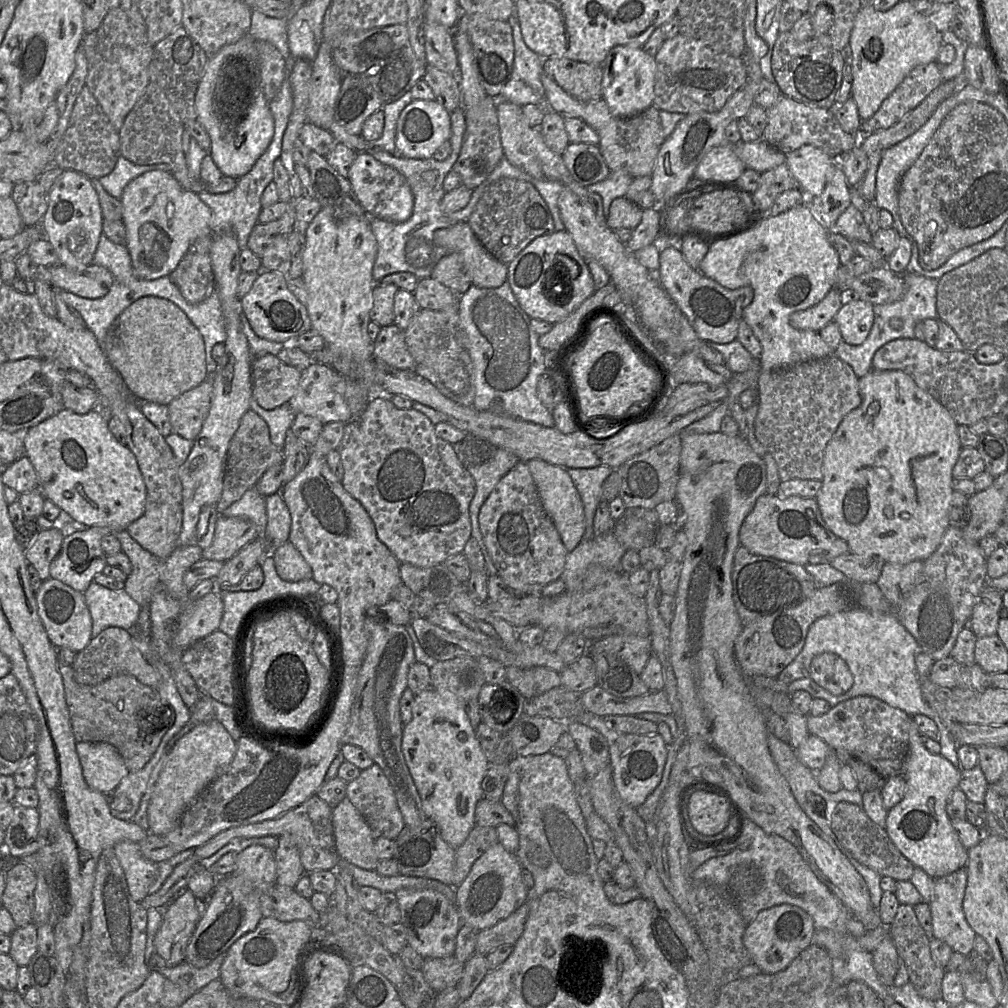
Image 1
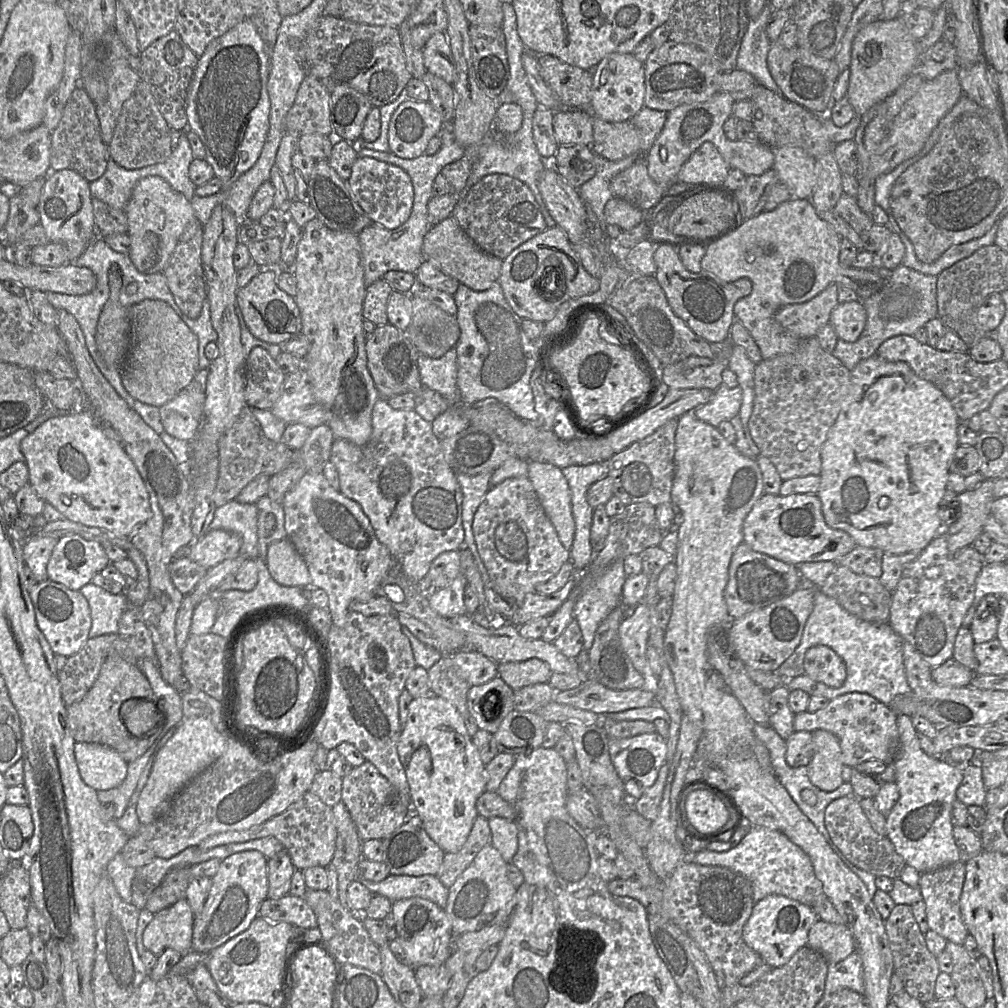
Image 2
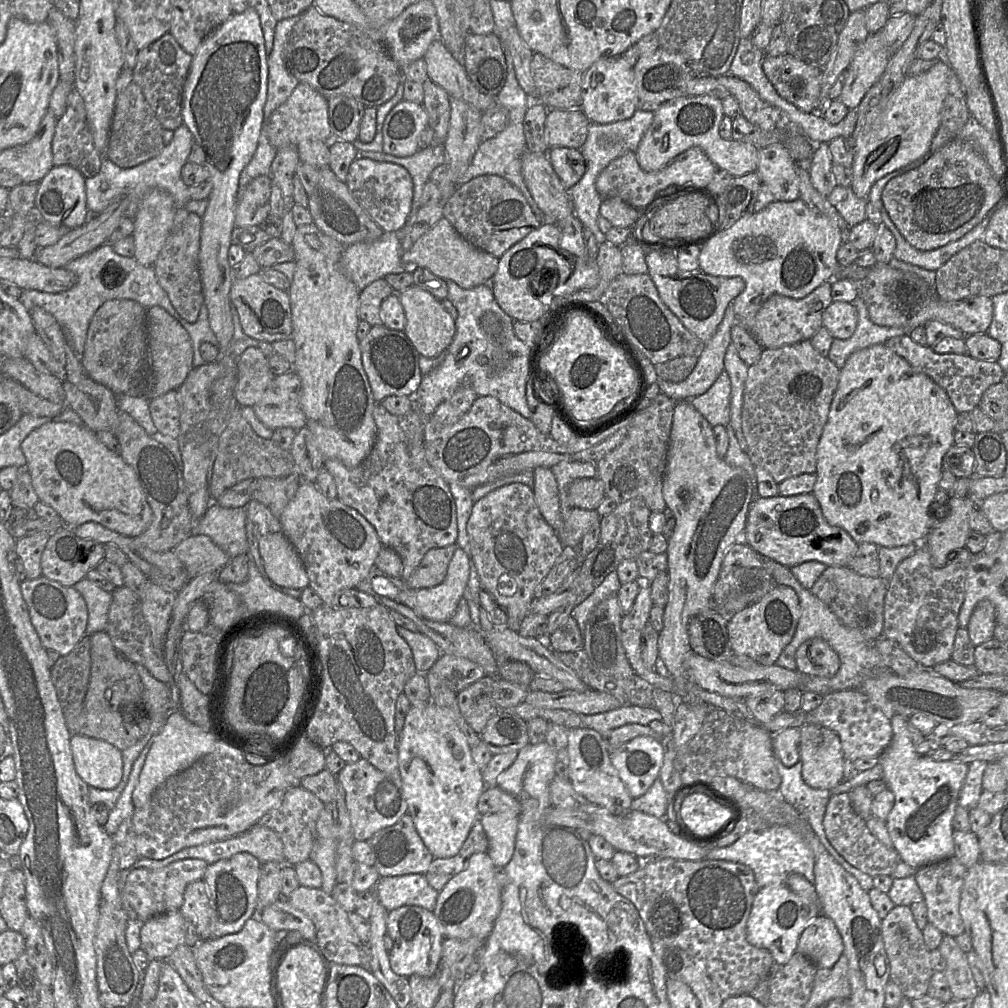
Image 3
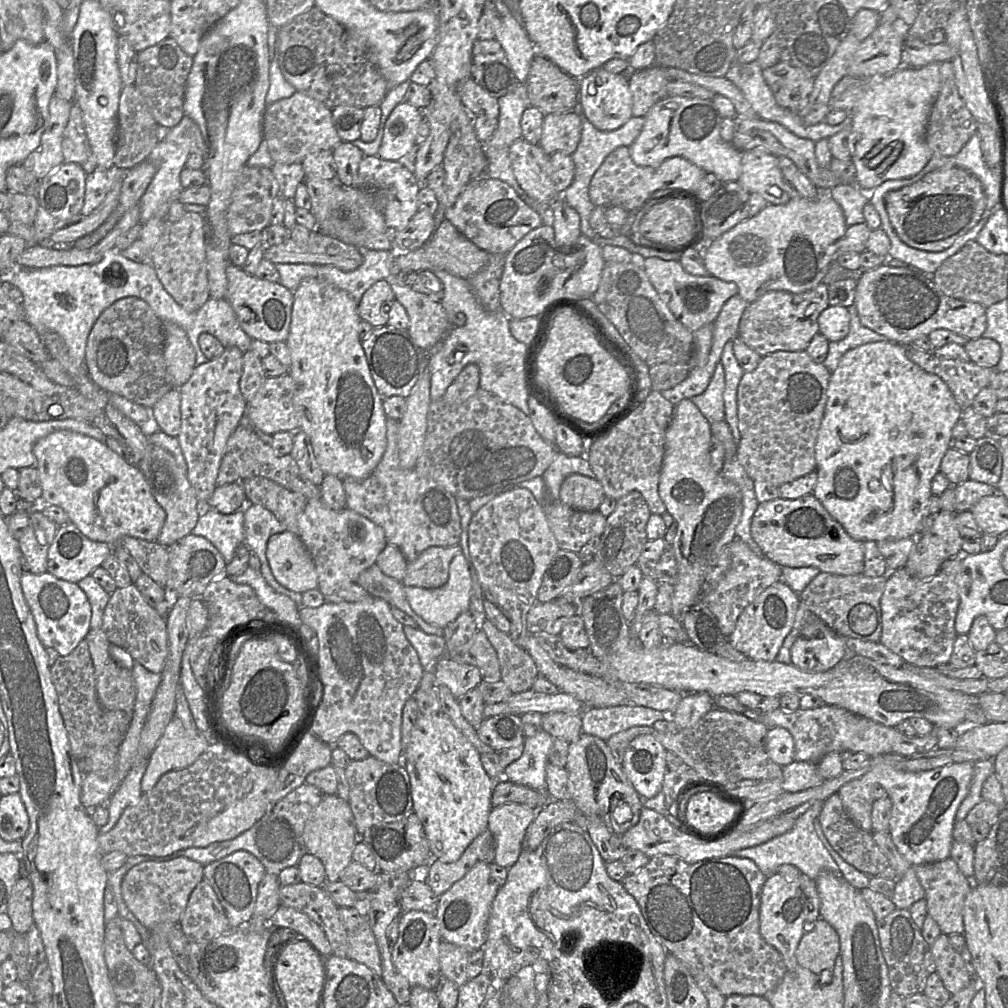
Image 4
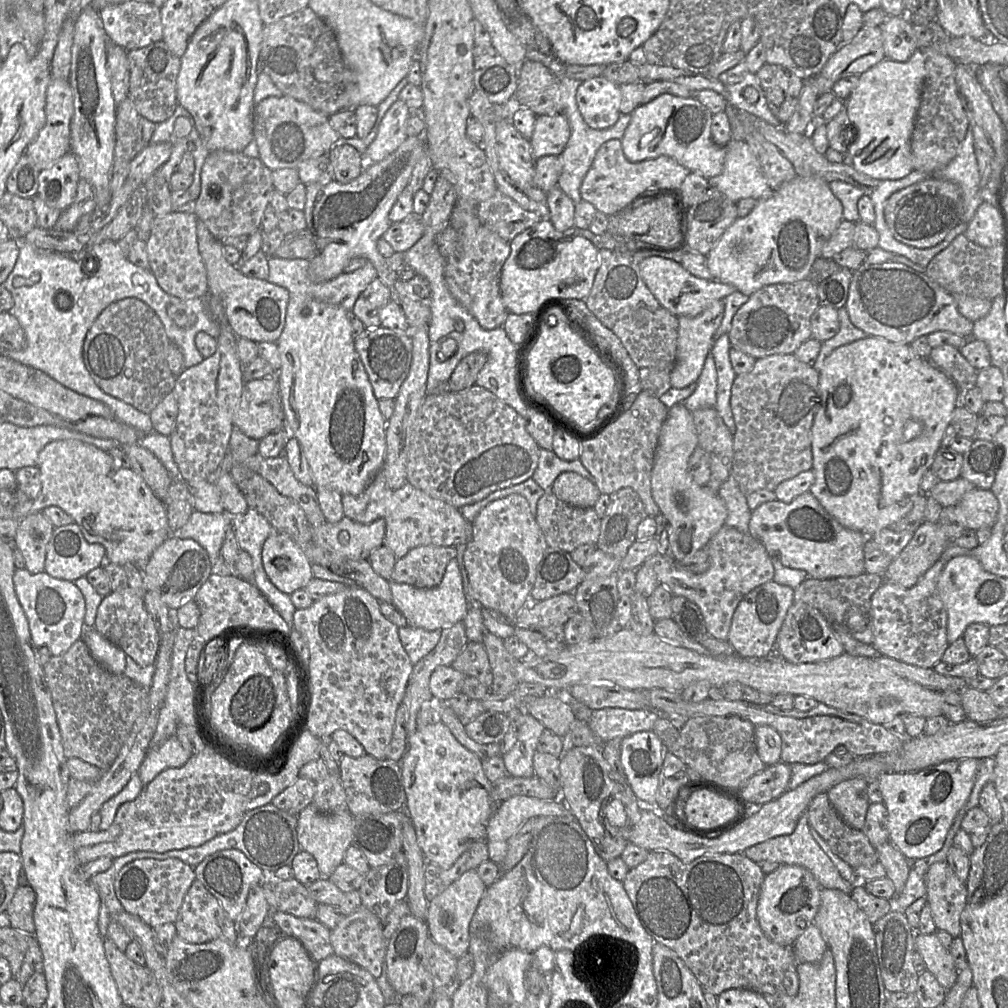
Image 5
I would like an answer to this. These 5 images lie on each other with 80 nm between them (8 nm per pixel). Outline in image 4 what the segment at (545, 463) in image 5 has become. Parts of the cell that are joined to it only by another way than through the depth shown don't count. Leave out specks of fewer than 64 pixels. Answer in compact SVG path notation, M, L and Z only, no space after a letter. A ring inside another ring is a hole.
M557 452L551 464L543 475L547 498L559 500L559 490L563 480L572 473L579 473L590 478L596 478L585 455L569 456Z

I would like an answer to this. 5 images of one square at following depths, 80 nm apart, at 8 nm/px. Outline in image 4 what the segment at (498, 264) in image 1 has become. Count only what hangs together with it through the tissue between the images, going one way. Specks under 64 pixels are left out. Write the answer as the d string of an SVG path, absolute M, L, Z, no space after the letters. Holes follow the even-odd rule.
M443 220L431 238L421 247L405 254L395 254L396 269L404 271L444 270L451 275L467 279L482 269L488 262L489 253L466 239L448 220Z

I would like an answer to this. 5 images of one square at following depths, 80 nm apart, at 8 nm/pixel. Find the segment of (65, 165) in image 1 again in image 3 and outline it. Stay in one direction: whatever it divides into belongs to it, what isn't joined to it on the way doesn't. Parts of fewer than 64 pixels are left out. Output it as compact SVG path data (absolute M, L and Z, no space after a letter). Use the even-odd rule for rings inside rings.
M73 88L68 95L65 112L56 123L52 151L53 166L69 165L77 169L85 178L95 176L100 170L104 155L94 145L85 102L77 89Z

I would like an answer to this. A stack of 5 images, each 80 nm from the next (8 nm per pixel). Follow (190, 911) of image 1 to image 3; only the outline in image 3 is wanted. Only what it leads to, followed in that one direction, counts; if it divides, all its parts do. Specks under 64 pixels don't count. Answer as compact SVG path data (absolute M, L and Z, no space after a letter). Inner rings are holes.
M180 910L146 921L140 931L141 948L156 960L168 960L180 945L187 944L188 927Z

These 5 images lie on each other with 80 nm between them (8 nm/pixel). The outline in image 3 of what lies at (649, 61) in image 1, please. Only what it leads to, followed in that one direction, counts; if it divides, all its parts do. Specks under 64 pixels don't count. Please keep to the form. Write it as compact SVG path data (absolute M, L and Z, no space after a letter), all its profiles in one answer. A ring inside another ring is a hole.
M621 57L596 61L582 73L581 109L591 122L613 123L631 118L638 110L638 94L633 66Z

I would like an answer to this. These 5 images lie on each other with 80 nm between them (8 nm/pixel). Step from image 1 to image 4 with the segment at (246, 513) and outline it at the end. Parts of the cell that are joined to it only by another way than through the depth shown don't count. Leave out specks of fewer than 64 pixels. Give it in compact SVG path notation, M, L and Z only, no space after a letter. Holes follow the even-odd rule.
M201 507L197 523L190 534L207 539L228 563L238 546L244 543L243 512L238 510L221 514L210 507Z

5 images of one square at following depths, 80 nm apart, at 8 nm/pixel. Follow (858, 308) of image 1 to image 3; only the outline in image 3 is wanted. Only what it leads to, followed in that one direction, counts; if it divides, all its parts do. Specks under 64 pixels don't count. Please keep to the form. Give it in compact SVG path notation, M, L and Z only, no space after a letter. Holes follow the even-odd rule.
M833 301L822 314L824 326L833 338L850 338L858 323L858 312L850 302Z

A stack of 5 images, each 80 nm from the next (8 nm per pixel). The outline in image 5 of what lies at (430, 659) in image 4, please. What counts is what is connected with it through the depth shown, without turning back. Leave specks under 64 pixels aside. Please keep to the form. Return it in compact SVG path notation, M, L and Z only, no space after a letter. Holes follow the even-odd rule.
M411 626L398 629L400 641L413 665L435 648L441 637L441 631Z

